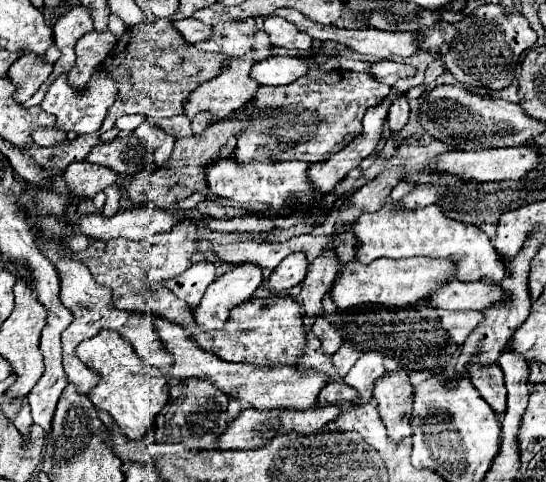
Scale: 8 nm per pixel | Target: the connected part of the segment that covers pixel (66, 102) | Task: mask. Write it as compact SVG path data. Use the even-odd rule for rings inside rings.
M100 65L84 89L74 89L68 83L66 75L56 77L56 81L48 87L40 107L42 107L42 111L56 115L56 129L62 129L64 133L72 133L72 135L90 135L102 127L102 121L104 121L110 105L114 105L116 97L118 97L118 83Z

